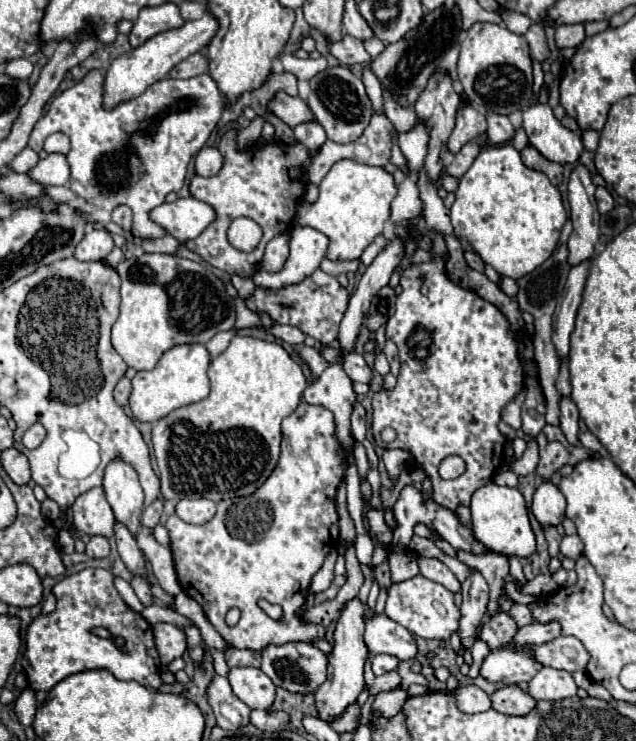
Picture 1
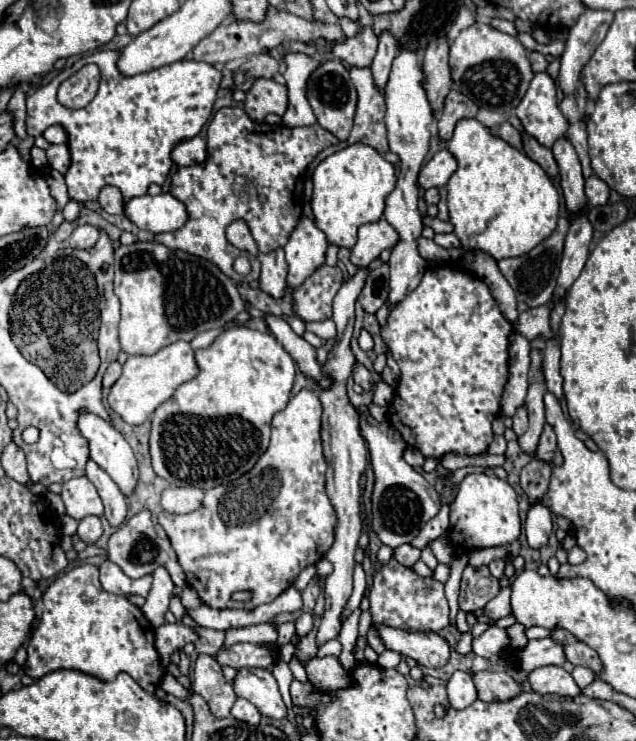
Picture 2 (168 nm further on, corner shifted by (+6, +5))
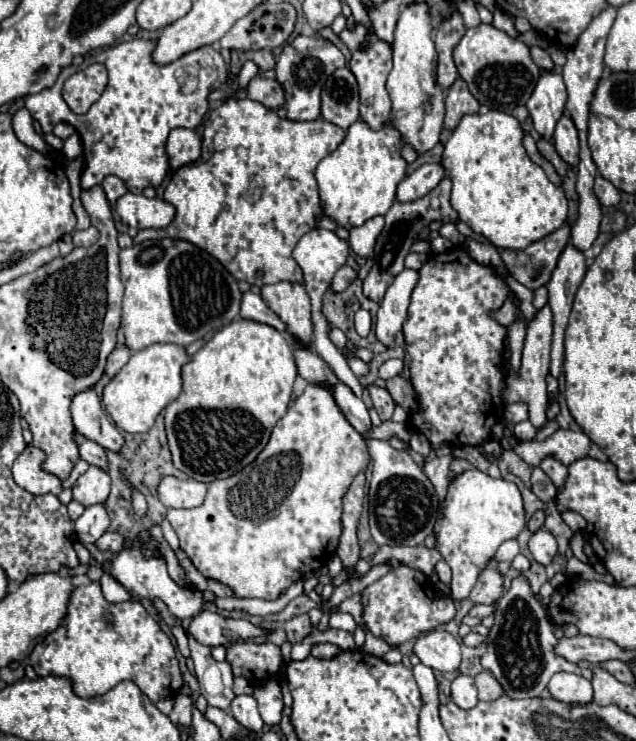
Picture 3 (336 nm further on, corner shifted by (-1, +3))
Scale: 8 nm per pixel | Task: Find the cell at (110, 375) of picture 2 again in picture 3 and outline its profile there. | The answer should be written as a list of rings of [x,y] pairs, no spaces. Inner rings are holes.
[[[118,347],[116,351],[112,351],[112,355],[108,357],[108,363],[106,363],[106,375],[112,379],[112,377],[116,377],[116,373],[128,363],[128,359],[130,359],[130,355],[132,355],[132,351],[130,349],[122,349],[122,347]]]

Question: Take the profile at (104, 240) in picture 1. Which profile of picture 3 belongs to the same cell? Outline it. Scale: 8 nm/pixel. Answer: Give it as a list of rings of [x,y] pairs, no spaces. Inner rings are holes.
[[[88,227],[84,231],[74,233],[74,245],[76,247],[92,247],[100,239],[100,233],[96,227]]]

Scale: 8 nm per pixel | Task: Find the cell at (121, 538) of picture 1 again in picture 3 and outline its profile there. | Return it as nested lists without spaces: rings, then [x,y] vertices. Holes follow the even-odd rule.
[[[76,433],[76,445],[80,449],[80,457],[84,461],[88,461],[94,467],[100,467],[104,471],[108,471],[108,459],[106,459],[106,451],[98,445],[98,443],[88,443],[88,439],[84,439],[82,435]]]

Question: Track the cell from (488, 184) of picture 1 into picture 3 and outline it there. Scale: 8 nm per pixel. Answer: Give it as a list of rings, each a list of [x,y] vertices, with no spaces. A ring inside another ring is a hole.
[[[488,111],[486,115],[464,115],[444,145],[442,163],[452,179],[452,207],[474,233],[486,237],[498,249],[524,249],[556,231],[568,215],[568,201],[562,187],[554,185],[546,173],[530,161],[522,147],[522,135],[524,131],[518,119],[502,111]]]

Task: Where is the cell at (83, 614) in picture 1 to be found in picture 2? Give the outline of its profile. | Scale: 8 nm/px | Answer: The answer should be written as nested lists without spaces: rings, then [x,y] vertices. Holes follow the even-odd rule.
[[[81,565],[63,573],[46,588],[42,600],[43,615],[27,645],[25,673],[29,677],[39,679],[57,669],[73,669],[113,681],[119,673],[127,673],[147,693],[155,693],[165,669],[155,649],[154,629],[139,607],[101,587],[95,565]]]

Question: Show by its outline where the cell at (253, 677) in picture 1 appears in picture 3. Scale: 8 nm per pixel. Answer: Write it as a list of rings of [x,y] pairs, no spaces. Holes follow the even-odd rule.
[[[268,679],[260,685],[256,685],[254,687],[254,699],[258,701],[262,721],[266,725],[278,725],[282,719],[282,709],[284,709],[280,683],[276,679]]]

